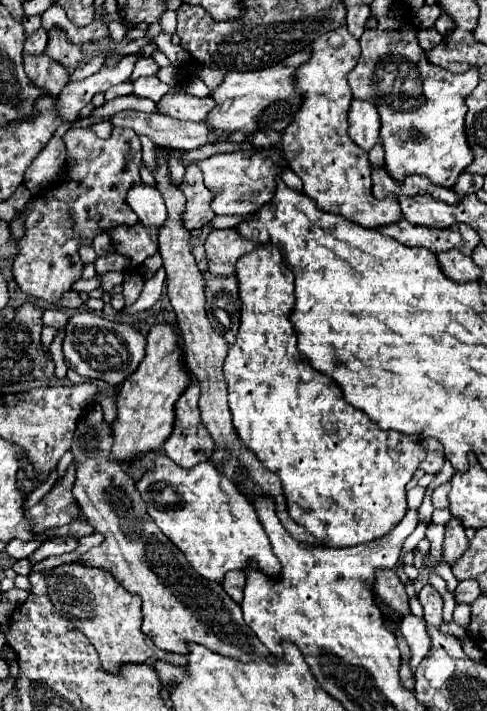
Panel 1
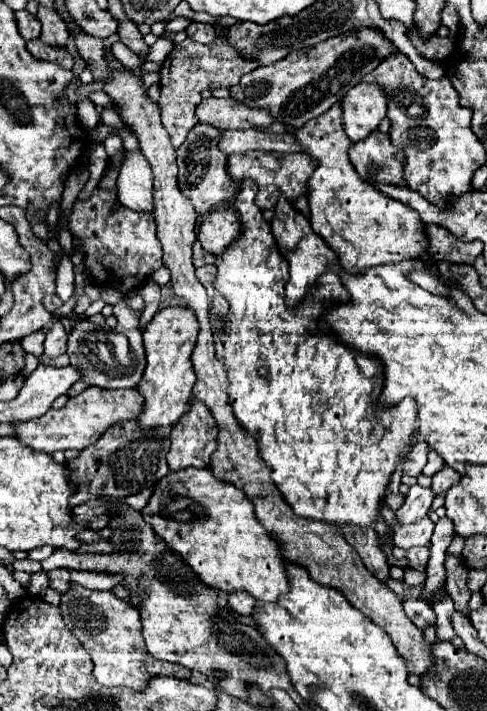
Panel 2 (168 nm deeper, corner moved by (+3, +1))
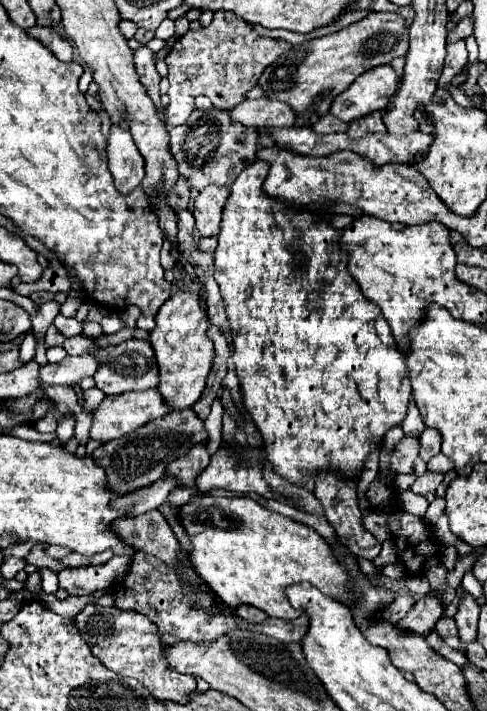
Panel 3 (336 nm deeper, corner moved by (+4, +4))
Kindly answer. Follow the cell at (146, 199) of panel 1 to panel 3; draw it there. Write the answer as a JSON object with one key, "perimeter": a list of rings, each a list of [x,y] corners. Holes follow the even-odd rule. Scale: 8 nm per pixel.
{"perimeter":[[[112,124],[106,152],[108,152],[108,168],[114,178],[116,190],[128,194],[136,186],[140,186],[144,178],[144,158],[126,130]]]}

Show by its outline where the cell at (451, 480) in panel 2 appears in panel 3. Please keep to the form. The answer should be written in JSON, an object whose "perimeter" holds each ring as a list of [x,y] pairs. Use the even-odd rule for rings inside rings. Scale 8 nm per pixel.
{"perimeter":[[[438,454],[438,456],[434,456],[432,460],[428,460],[428,470],[430,472],[450,472],[454,468],[454,464],[452,464],[452,460],[450,458],[446,458],[444,454]]]}

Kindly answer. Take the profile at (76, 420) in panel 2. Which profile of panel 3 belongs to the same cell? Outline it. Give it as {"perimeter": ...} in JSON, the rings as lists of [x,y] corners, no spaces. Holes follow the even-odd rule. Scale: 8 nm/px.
{"perimeter":[[[158,390],[126,392],[126,394],[118,394],[118,396],[106,396],[102,400],[102,404],[94,410],[94,422],[90,428],[90,438],[98,440],[98,442],[122,438],[124,434],[130,434],[132,430],[138,430],[140,426],[144,426],[156,418],[164,418],[170,412],[172,412],[172,408],[168,404],[164,404],[164,398],[162,398],[162,394],[158,394]]]}

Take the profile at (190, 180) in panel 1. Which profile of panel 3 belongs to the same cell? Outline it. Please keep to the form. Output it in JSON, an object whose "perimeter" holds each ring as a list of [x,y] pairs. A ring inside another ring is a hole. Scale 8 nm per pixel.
{"perimeter":[[[194,110],[186,124],[176,126],[176,130],[170,130],[170,152],[178,162],[180,174],[184,174],[190,186],[196,190],[202,190],[208,184],[232,186],[232,172],[236,180],[240,170],[254,162],[256,150],[256,128],[246,128],[238,122],[232,122],[228,110]]]}

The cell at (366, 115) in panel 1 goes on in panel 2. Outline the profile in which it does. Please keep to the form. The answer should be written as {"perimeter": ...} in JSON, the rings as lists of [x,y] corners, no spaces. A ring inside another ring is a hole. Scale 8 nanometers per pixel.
{"perimeter":[[[359,83],[341,101],[343,127],[353,143],[369,137],[387,113],[387,99],[379,85]]]}

